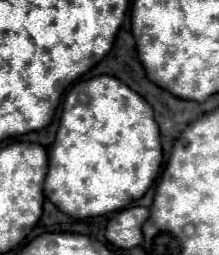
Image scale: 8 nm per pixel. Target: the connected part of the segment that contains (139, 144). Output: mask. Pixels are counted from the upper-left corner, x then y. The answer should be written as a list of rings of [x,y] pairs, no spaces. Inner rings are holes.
[[[99,75],[75,83],[63,101],[61,125],[54,143],[48,148],[48,171],[43,192],[45,197],[63,213],[75,219],[99,217],[129,207],[141,199],[156,181],[161,171],[163,149],[159,125],[153,117],[153,107],[123,81],[111,75]]]

